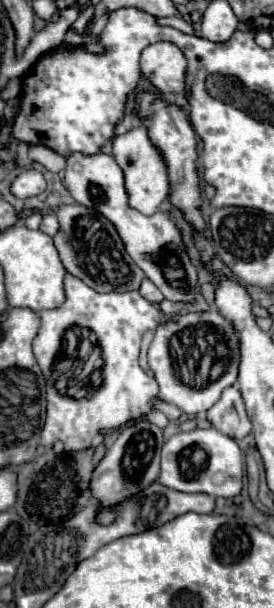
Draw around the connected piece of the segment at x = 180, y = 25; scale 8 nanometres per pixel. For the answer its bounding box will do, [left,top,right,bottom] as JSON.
[156,17,192,34]

